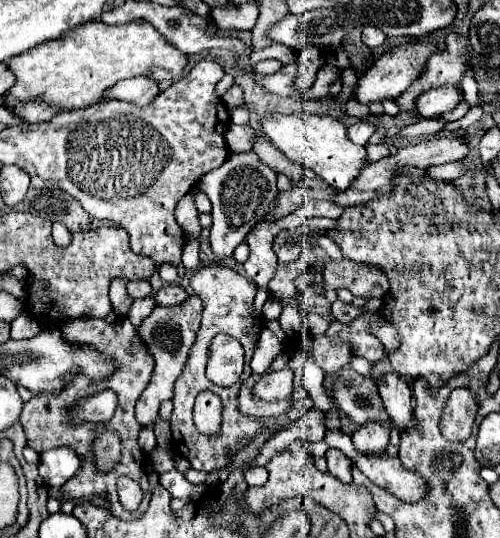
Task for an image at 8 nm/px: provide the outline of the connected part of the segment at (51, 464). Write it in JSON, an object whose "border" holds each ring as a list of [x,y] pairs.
{"border":[[[54,448],[40,454],[40,476],[50,488],[62,488],[80,468],[78,456],[70,448]]]}

